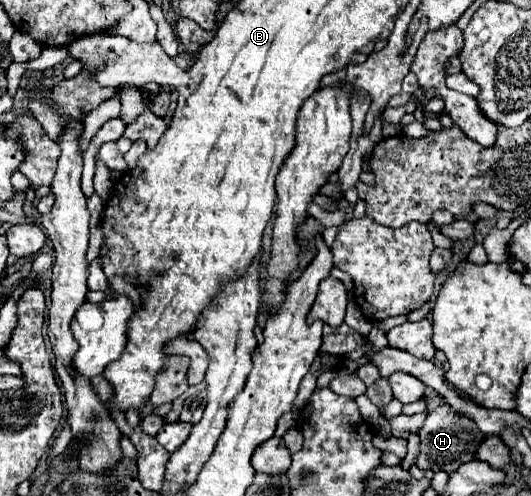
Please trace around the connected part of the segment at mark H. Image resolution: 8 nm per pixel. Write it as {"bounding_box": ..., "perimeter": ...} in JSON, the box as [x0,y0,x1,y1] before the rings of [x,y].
{"bounding_box":[417,404,485,474],"perimeter":[[[441,404],[433,412],[429,412],[423,428],[419,430],[419,436],[421,436],[421,454],[417,458],[417,466],[421,470],[427,468],[431,468],[433,472],[445,470],[449,474],[457,470],[461,464],[473,460],[481,442],[485,440],[485,434],[477,428],[477,424],[471,418],[455,412],[449,404]]]}

